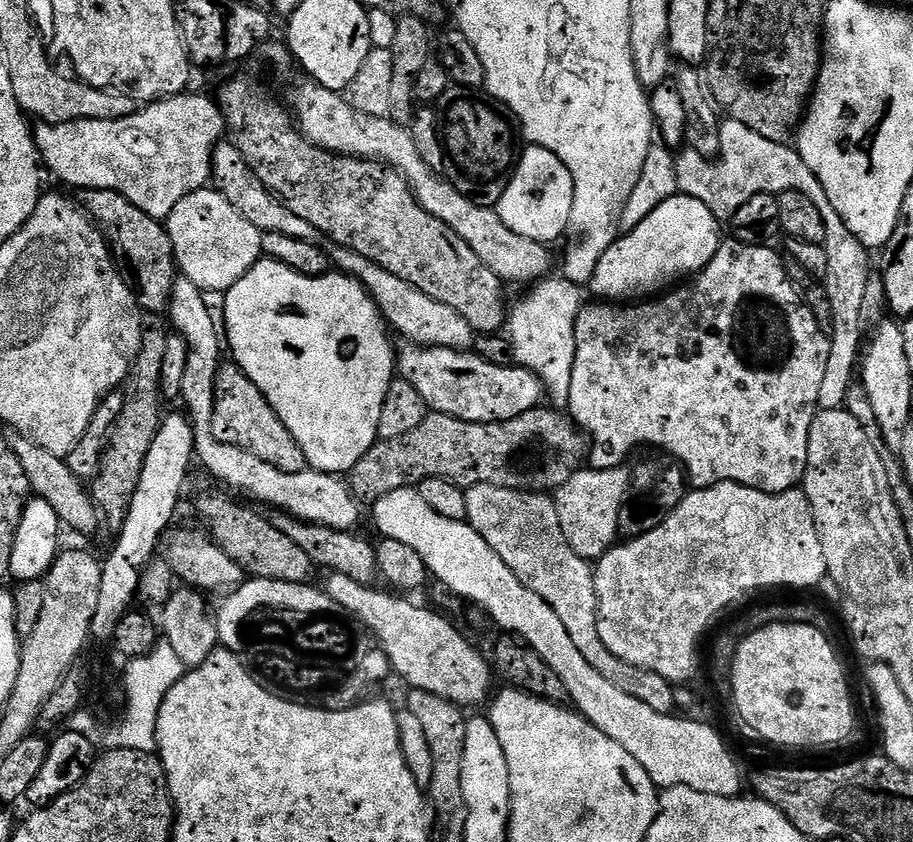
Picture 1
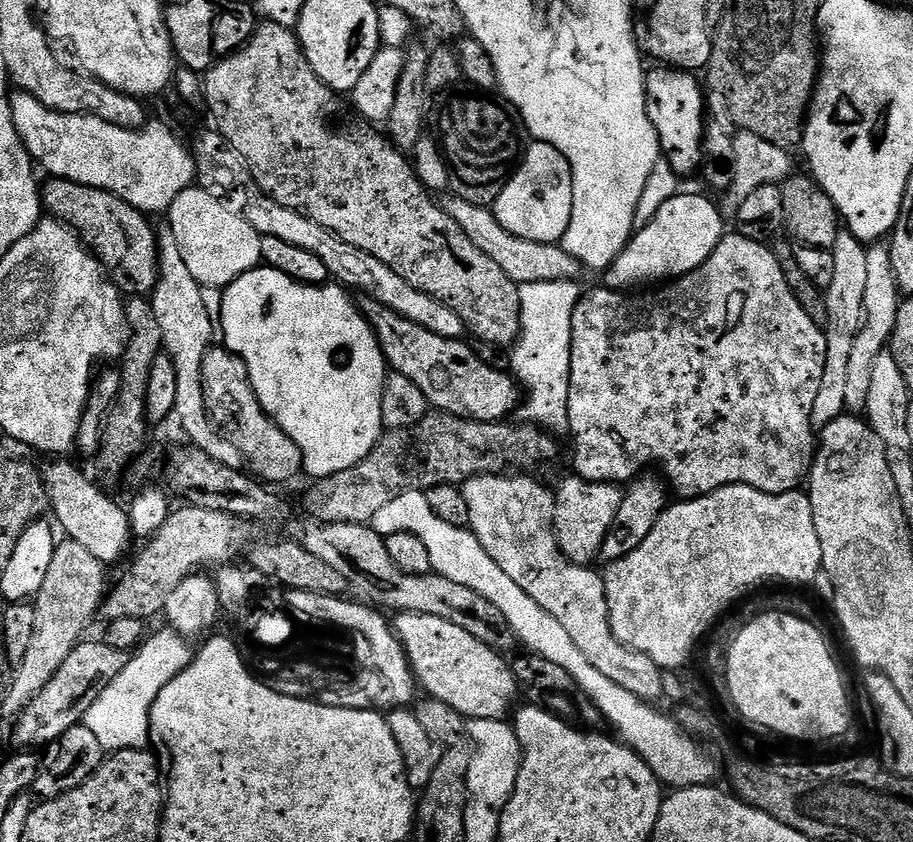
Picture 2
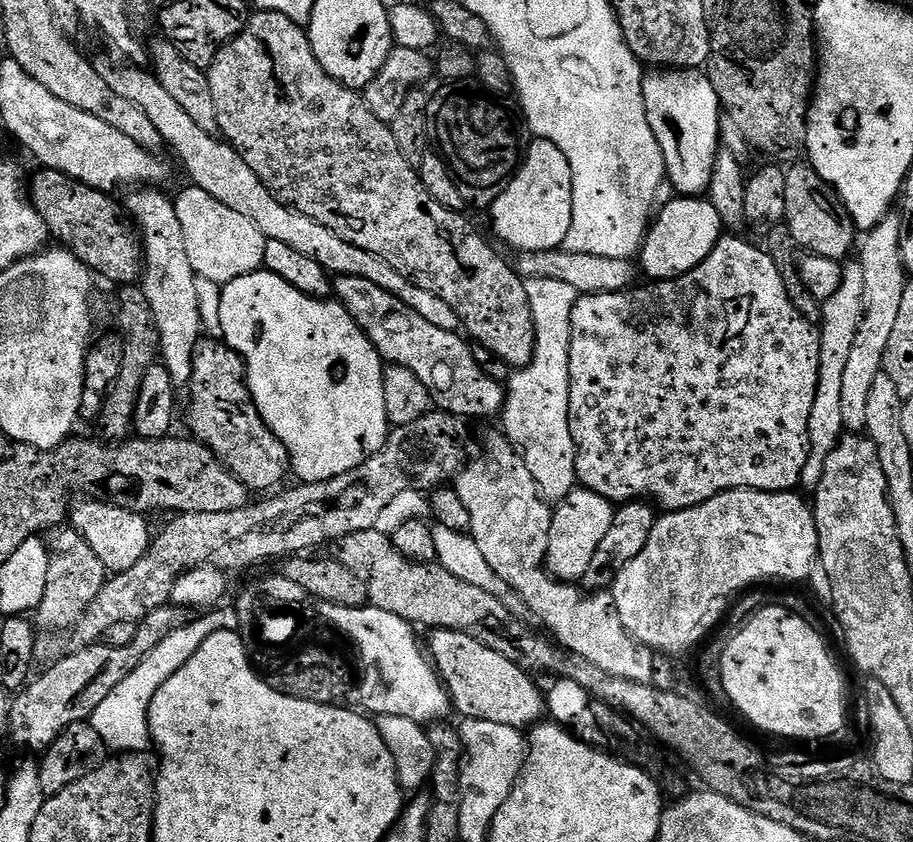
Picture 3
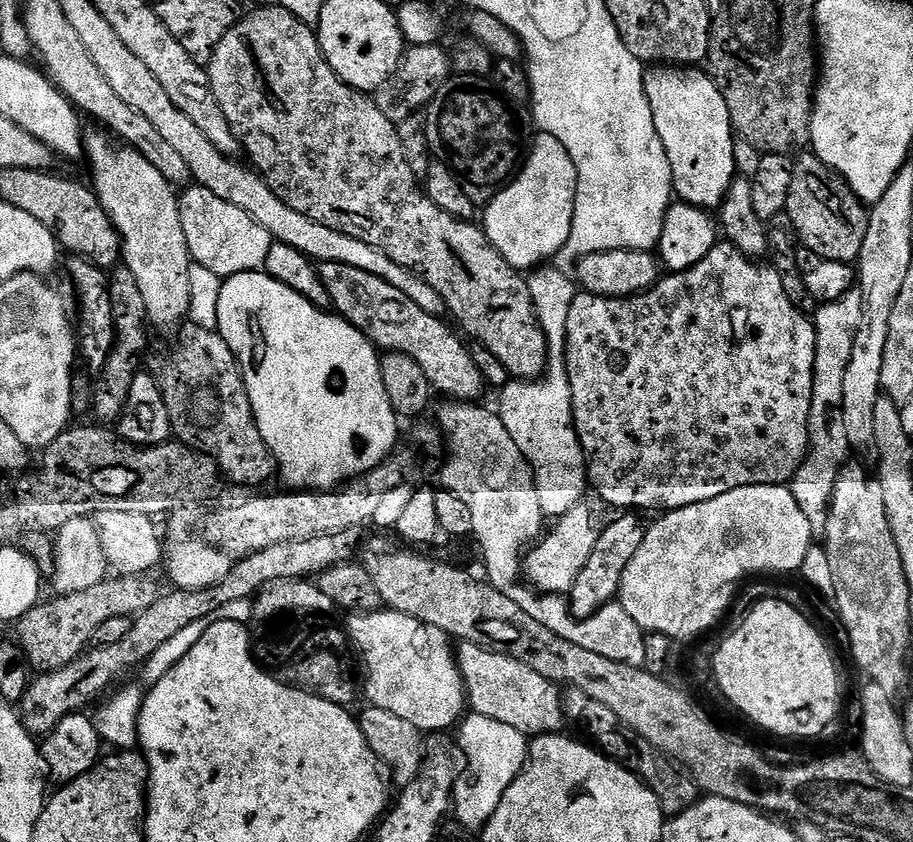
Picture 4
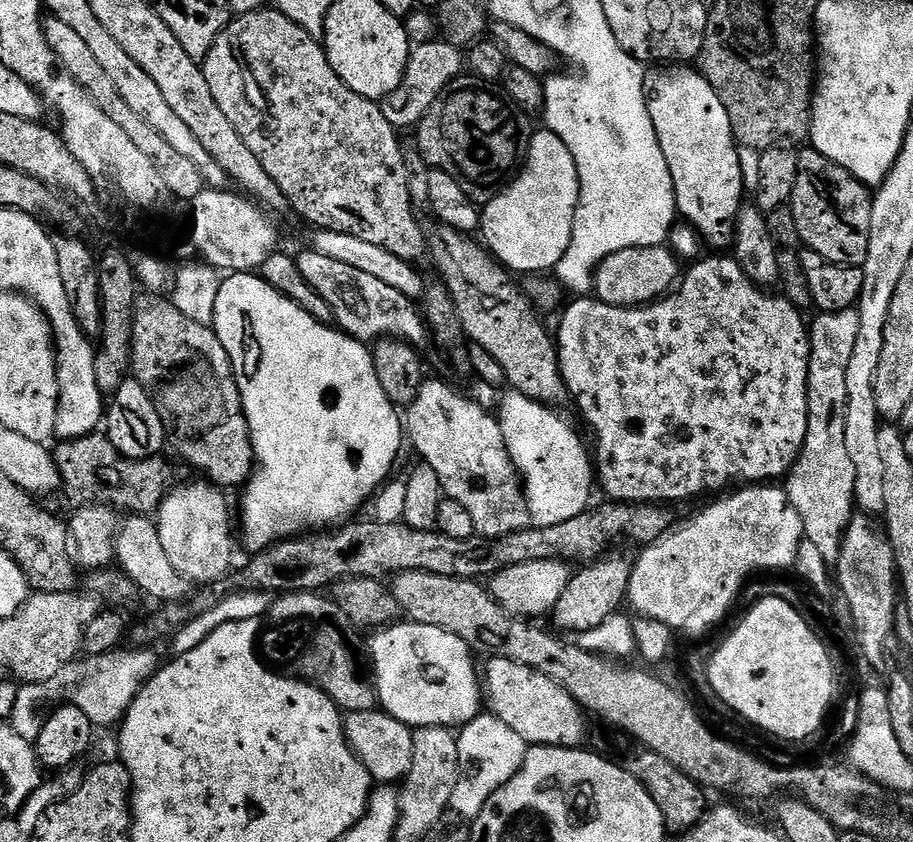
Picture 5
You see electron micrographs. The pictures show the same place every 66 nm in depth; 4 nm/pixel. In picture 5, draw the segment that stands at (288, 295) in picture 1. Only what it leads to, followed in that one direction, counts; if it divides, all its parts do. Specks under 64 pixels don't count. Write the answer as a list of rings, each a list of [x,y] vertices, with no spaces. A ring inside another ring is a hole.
[[[237,272],[221,279],[218,290],[218,302],[214,305],[214,318],[211,327],[215,328],[216,336],[226,346],[226,354],[232,359],[232,369],[238,382],[240,397],[244,403],[244,413],[250,426],[252,445],[256,450],[258,467],[253,471],[244,492],[244,544],[249,553],[265,552],[274,544],[285,538],[307,533],[309,530],[328,530],[333,526],[343,525],[351,521],[352,516],[364,503],[371,501],[380,491],[382,485],[393,475],[392,467],[400,456],[400,443],[405,443],[406,428],[397,405],[386,398],[386,390],[382,390],[382,382],[378,382],[378,374],[374,370],[372,353],[354,336],[347,336],[339,327],[323,324],[314,319],[302,306],[298,306],[290,298],[286,298],[274,286],[270,286],[259,274]]]

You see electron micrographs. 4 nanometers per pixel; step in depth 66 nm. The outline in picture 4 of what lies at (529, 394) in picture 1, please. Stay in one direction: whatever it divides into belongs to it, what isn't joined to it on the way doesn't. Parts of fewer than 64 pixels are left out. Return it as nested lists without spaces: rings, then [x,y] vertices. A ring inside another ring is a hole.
[[[326,262],[320,264],[319,269],[322,286],[326,286],[326,294],[332,299],[332,308],[377,349],[385,353],[401,352],[414,358],[433,389],[449,401],[476,402],[481,399],[479,396],[486,392],[486,385],[478,366],[474,366],[474,358],[470,358],[469,345],[459,335],[452,336],[441,317],[426,314],[426,310],[422,310],[418,302],[410,302],[402,290],[394,290],[394,286],[382,278],[374,278],[374,274],[366,274],[366,270],[354,270],[354,266],[342,262]]]

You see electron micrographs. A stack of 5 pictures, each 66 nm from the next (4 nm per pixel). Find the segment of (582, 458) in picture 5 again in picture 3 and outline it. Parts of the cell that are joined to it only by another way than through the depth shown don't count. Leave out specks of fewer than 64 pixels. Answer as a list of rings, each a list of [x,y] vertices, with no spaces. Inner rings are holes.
[[[534,278],[525,280],[526,298],[530,298],[530,314],[534,318],[534,358],[524,368],[513,371],[506,381],[506,395],[502,409],[502,431],[522,453],[534,482],[540,487],[545,500],[559,502],[564,500],[572,489],[577,487],[576,443],[570,434],[570,330],[572,311],[578,299],[574,286],[566,282],[556,282],[554,278]]]

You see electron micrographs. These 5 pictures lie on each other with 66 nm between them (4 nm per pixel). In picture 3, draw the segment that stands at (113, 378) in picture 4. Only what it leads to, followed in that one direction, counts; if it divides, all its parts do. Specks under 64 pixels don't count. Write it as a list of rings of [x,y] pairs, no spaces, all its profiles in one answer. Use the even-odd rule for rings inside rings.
[[[124,286],[117,292],[120,293],[116,296],[116,320],[120,323],[119,335],[124,338],[122,368],[118,370],[112,393],[102,406],[102,414],[94,422],[94,428],[108,442],[123,442],[133,435],[132,419],[138,406],[138,390],[142,390],[142,378],[146,378],[146,370],[157,363],[160,354],[160,335],[154,322],[154,310],[150,310],[150,302],[146,299],[143,287]]]

